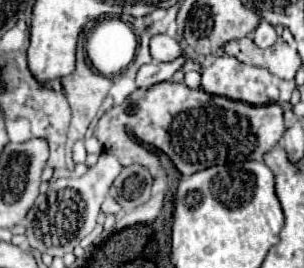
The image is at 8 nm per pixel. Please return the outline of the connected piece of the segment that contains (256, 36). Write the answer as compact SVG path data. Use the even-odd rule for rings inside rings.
M263 20L263 22L257 26L257 30L253 32L253 42L255 42L259 48L269 48L269 46L273 46L277 40L279 40L277 30L275 30L269 22L265 22L265 20Z

